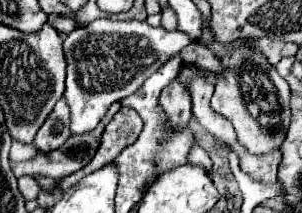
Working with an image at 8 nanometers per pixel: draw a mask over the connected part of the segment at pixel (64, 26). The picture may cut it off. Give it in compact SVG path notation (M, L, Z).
M49 16L49 24L61 34L69 34L69 32L75 30L75 24L65 16Z

